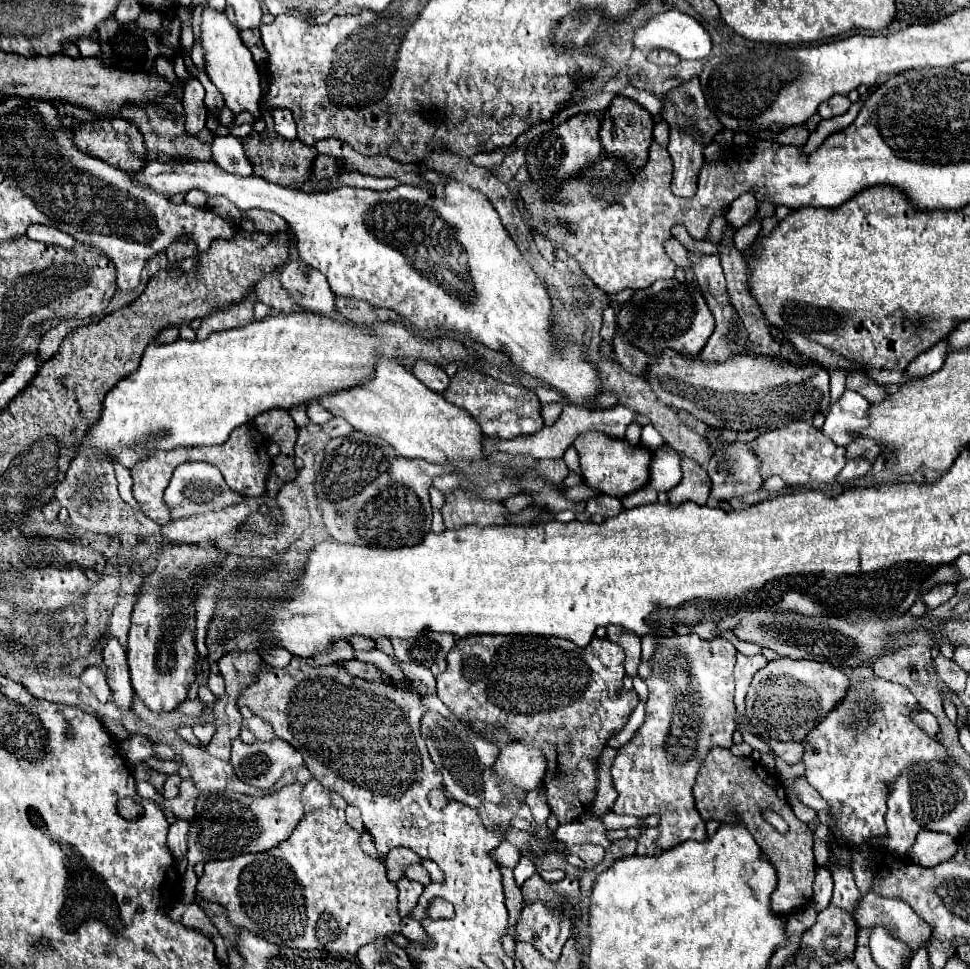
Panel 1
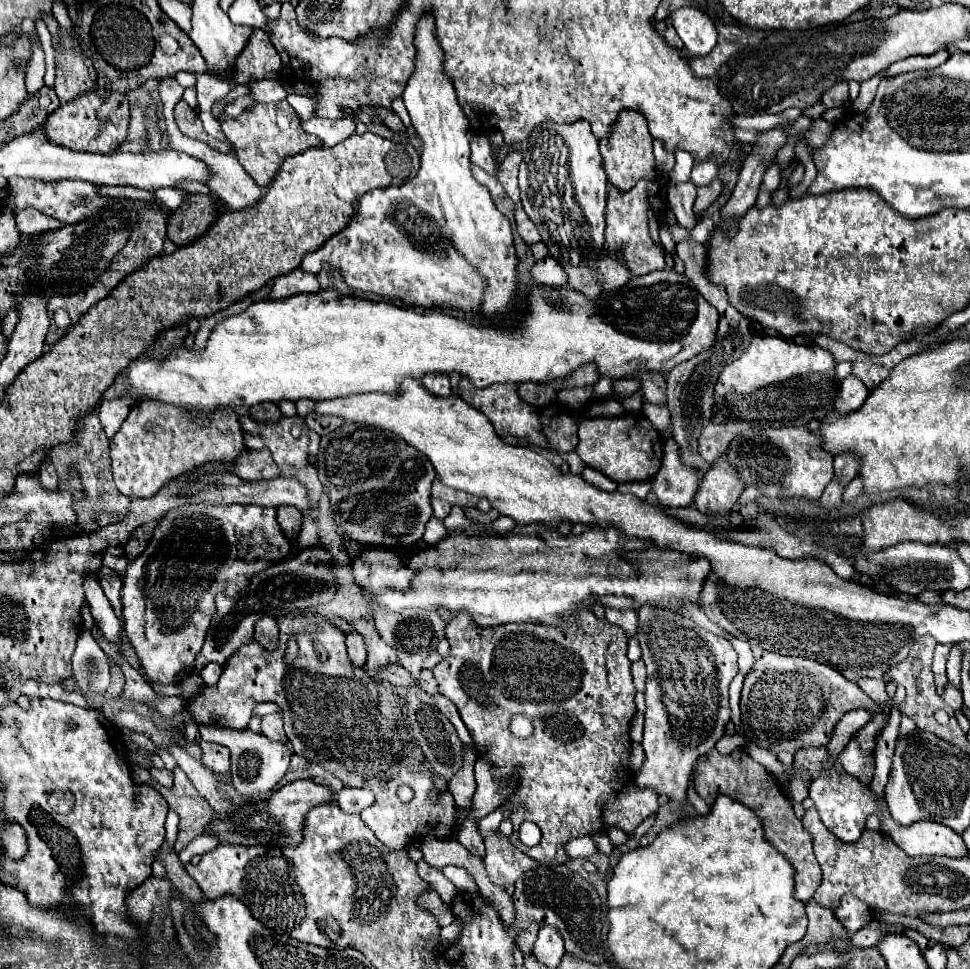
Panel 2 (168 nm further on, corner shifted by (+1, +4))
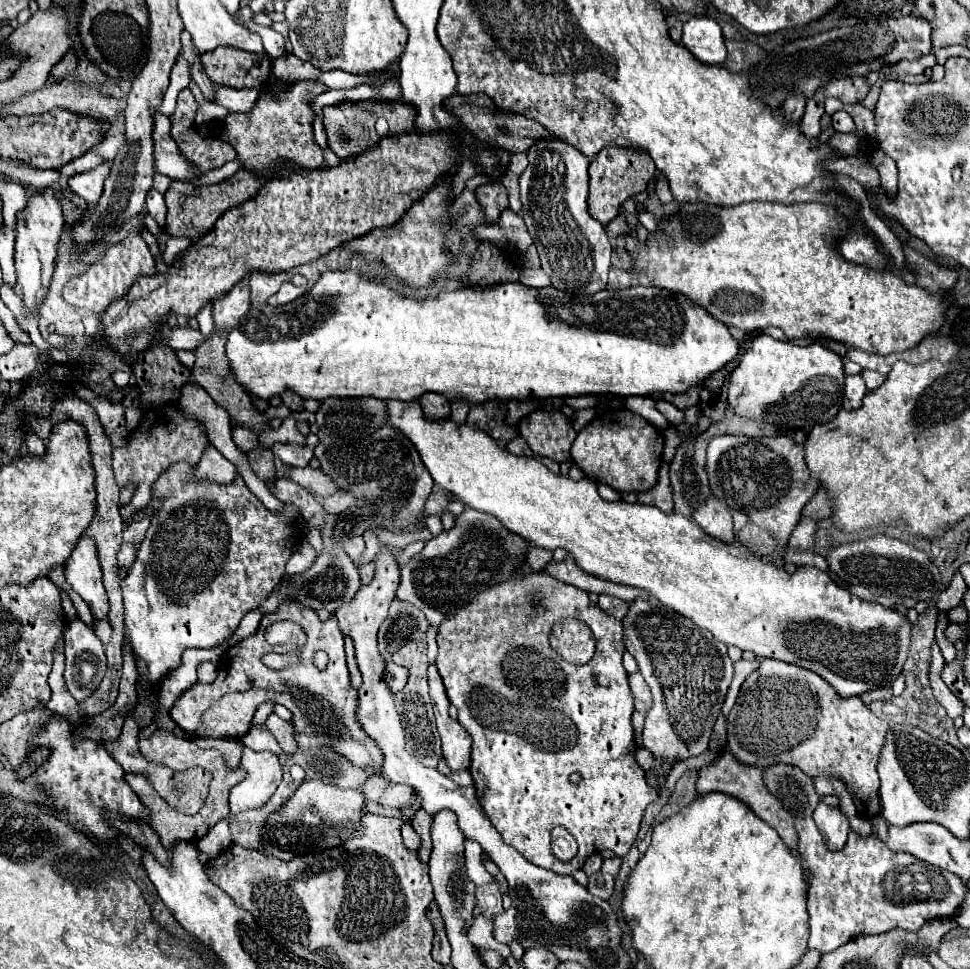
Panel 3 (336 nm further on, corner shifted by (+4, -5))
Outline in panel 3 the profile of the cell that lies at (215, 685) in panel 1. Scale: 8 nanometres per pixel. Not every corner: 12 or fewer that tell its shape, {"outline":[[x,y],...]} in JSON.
{"outline":[[201,663],[197,667],[199,683],[213,683],[215,665]]}

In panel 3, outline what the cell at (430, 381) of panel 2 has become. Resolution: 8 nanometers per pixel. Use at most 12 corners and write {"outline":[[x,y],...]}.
{"outline":[[441,395],[419,399],[425,417],[433,421],[447,419],[449,401]]}

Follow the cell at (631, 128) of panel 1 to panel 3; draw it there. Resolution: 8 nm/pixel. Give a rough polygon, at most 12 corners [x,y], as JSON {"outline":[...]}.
{"outline":[[599,151],[589,165],[589,215],[607,225],[647,189],[641,151]]}

